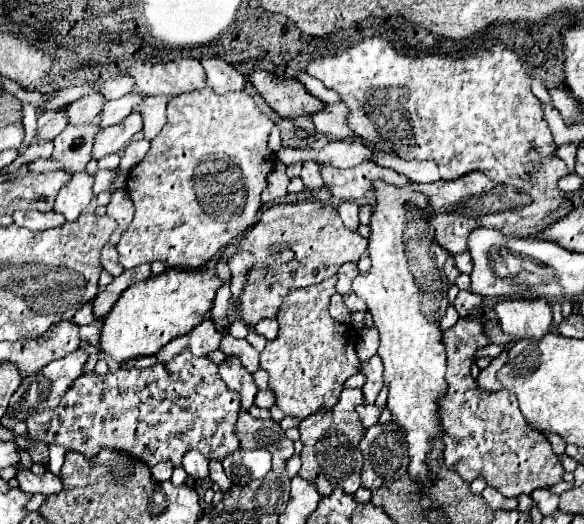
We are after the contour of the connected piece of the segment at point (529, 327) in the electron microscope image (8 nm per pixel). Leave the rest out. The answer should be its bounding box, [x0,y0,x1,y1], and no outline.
[496,299,552,339]

